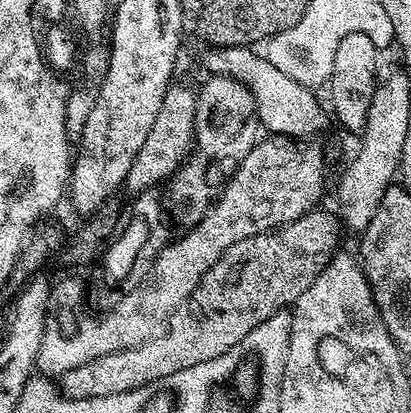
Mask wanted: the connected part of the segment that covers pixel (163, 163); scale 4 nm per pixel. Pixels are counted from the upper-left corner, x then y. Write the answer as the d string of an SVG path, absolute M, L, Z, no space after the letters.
M173 82L166 89L166 97L162 101L162 109L158 109L158 117L154 117L154 125L150 125L150 133L146 141L142 141L142 149L134 157L134 165L130 165L130 173L124 179L127 190L141 193L155 188L160 183L170 180L181 170L182 164L189 158L194 147L196 133L196 96L186 84Z

